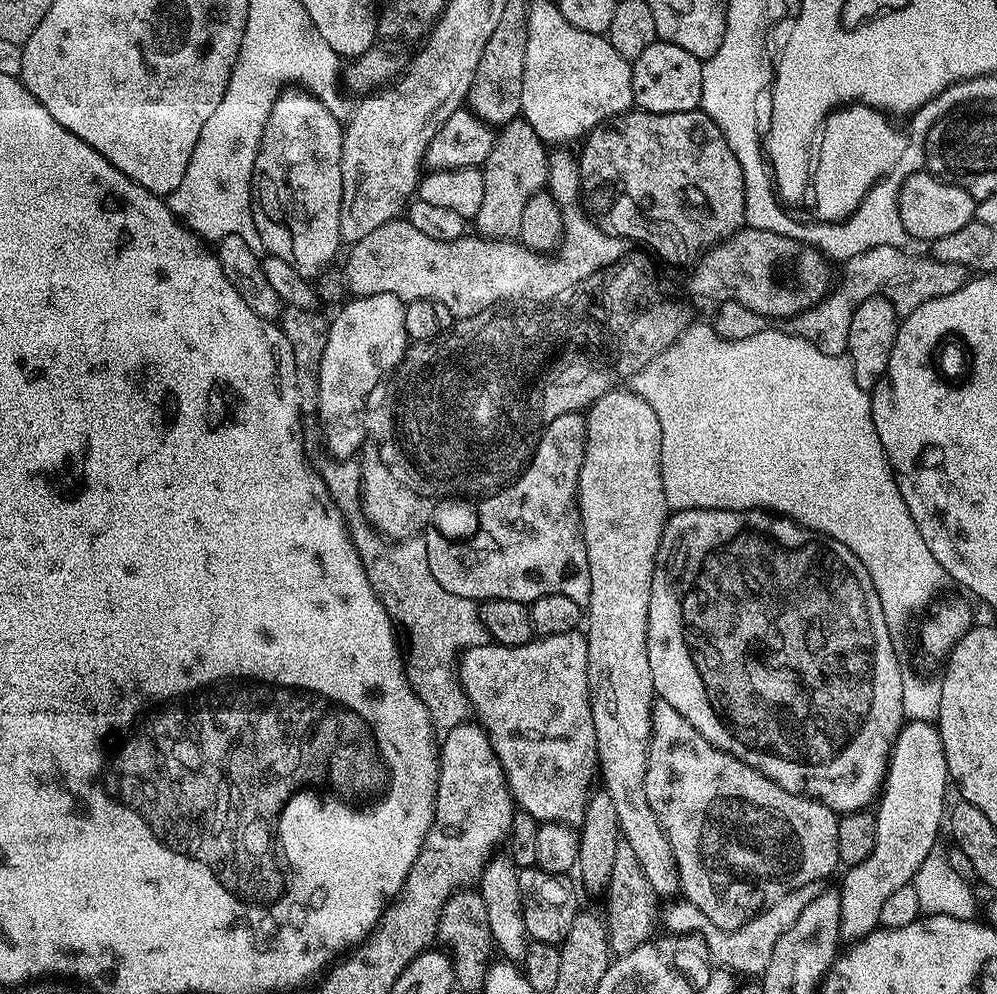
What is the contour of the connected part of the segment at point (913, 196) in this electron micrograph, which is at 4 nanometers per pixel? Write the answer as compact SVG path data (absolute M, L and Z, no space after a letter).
M921 170L910 174L910 178L902 184L898 194L898 214L909 238L931 242L946 238L946 234L954 234L962 230L962 226L973 223L977 203L970 194L966 194L966 190L938 179L927 170Z

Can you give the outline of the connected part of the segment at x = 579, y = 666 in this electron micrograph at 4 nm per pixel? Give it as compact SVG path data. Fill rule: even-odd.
M573 630L534 638L522 646L485 642L474 648L465 648L458 660L459 687L468 695L478 716L477 721L491 738L513 801L525 815L541 823L582 824L584 808L594 786L591 780L599 769L593 716L589 709L582 708L590 696L590 681L589 637L581 632Z

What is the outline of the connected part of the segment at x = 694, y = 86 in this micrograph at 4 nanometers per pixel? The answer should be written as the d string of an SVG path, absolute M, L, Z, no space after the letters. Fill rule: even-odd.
M657 39L655 44L646 46L646 50L642 50L642 54L631 61L631 66L634 86L632 102L639 111L678 114L700 108L704 64L694 54L690 54L690 50L682 50L682 46Z

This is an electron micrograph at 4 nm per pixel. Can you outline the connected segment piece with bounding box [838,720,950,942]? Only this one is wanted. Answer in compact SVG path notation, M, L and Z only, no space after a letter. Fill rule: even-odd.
M907 721L896 736L892 744L888 759L888 769L881 787L874 815L875 844L866 861L851 865L838 886L839 920L841 939L846 942L855 942L864 939L880 924L883 903L890 898L899 887L911 883L918 866L925 860L926 854L932 852L937 845L938 832L944 824L948 801L946 802L946 788L950 786L948 767L946 766L945 752L942 750L941 734L931 721Z

